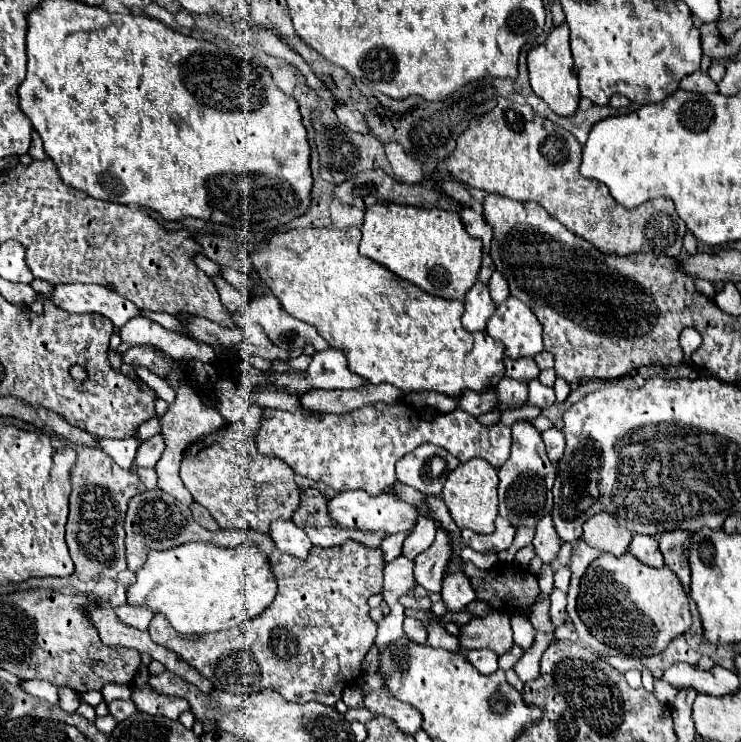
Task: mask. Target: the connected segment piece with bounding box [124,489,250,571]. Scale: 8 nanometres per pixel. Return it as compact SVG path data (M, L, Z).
M156 489L156 491L142 491L136 497L130 499L128 515L126 515L126 557L128 557L128 569L138 571L146 559L146 553L150 549L172 549L190 541L204 541L214 543L220 547L238 547L240 543L250 541L248 531L206 531L192 519L192 511L188 505L180 503L176 497Z

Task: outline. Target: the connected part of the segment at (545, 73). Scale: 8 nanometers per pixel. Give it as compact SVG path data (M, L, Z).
M562 23L560 27L554 27L548 39L532 49L528 53L528 71L530 71L530 85L534 93L556 113L562 117L570 117L578 109L580 91L578 91L578 79L572 63L570 43L568 43L568 25Z

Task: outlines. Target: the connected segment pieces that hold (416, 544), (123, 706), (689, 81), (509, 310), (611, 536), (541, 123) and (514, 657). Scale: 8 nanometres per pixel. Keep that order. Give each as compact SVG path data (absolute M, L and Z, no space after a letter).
M418 517L416 525L412 527L412 531L408 533L408 537L404 541L404 557L416 559L416 555L420 555L420 551L426 551L432 545L434 533L436 533L434 523L426 517Z
M112 701L110 705L110 715L120 723L120 721L124 721L124 719L128 719L134 711L136 711L136 707L134 707L134 703L132 701Z
M696 71L696 73L692 73L680 81L680 89L694 91L694 93L716 93L718 85L706 73Z
M510 299L496 307L486 333L504 343L510 359L534 357L544 349L540 321L518 299Z
M598 513L584 523L582 539L586 541L586 545L590 545L598 551L620 557L620 555L628 553L632 533L628 529L620 527L612 515Z
M500 99L488 115L472 121L468 131L460 135L456 151L446 161L446 169L466 187L514 201L540 203L568 231L590 241L598 251L616 255L680 255L686 225L672 201L650 199L632 211L624 209L612 199L608 187L580 175L580 161L582 147L570 131L538 117L530 105Z
M512 647L508 653L504 653L502 657L500 657L500 669L504 669L504 671L508 671L508 669L512 669L514 665L516 665L516 661L520 659L524 655L524 651L520 649L520 647Z

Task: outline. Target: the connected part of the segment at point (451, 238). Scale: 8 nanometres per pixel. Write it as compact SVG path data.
M372 205L364 215L360 255L388 267L400 279L434 297L464 301L466 291L470 291L478 279L482 241L466 233L456 211L438 207L416 209L406 205Z

